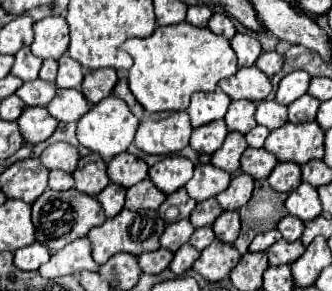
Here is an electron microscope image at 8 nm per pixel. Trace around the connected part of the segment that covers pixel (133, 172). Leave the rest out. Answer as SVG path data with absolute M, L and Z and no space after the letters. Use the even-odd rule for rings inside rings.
M122 152L118 156L114 156L108 162L108 178L114 184L120 184L124 188L134 186L136 182L144 180L148 176L148 164L140 158L136 158L134 154Z

